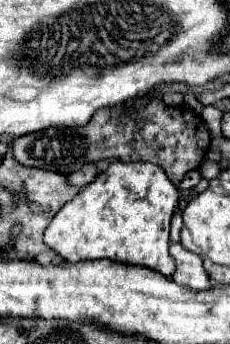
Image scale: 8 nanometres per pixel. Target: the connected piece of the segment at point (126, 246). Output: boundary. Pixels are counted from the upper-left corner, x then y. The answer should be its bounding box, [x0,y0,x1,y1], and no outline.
[45,160,211,290]

